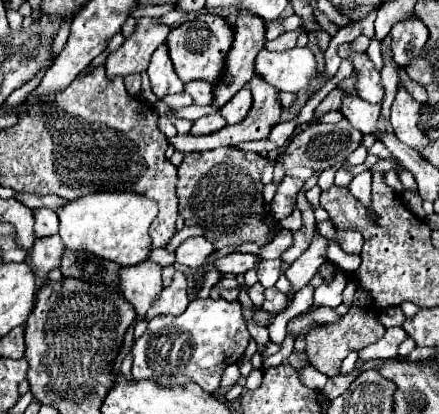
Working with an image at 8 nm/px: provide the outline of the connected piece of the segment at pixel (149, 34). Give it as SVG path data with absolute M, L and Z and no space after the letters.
M136 19L134 33L124 41L124 45L116 51L112 51L106 59L106 75L130 75L130 73L142 73L146 71L152 53L166 41L166 35L170 33L170 27L160 23L158 19Z

